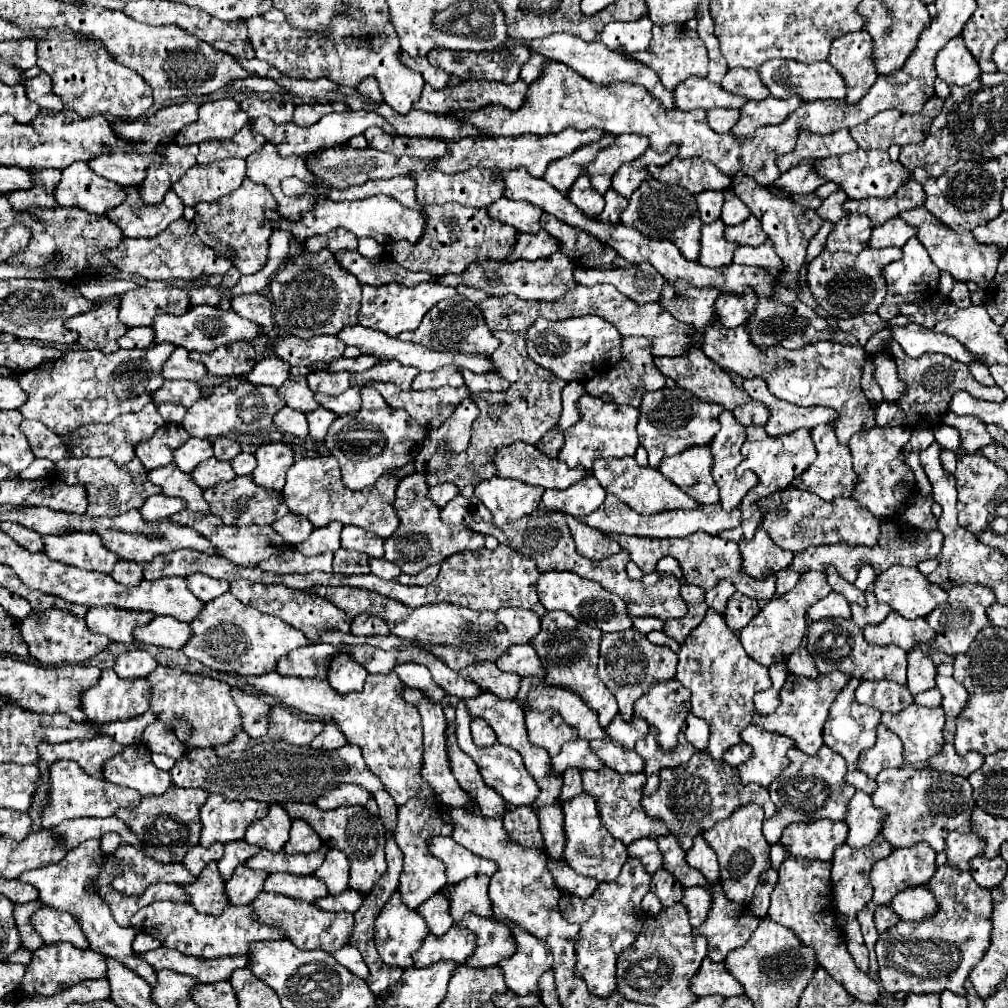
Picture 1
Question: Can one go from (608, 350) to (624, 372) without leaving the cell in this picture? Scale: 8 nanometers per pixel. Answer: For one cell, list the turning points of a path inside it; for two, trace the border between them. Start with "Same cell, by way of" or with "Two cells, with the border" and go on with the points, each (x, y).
Two cells, with the border (584, 382), (590, 381), (596, 376), (602, 376), (604, 372), (614, 368), (615, 365), (618, 365), (623, 360), (622, 337)

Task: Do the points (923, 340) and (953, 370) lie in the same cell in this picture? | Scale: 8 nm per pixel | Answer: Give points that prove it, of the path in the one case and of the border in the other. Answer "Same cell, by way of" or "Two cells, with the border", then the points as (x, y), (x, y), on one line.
Two cells, with the border (892, 338), (901, 345), (903, 351), (908, 356), (917, 358), (922, 357), (928, 352), (943, 353), (943, 355), (948, 355), (969, 366)

